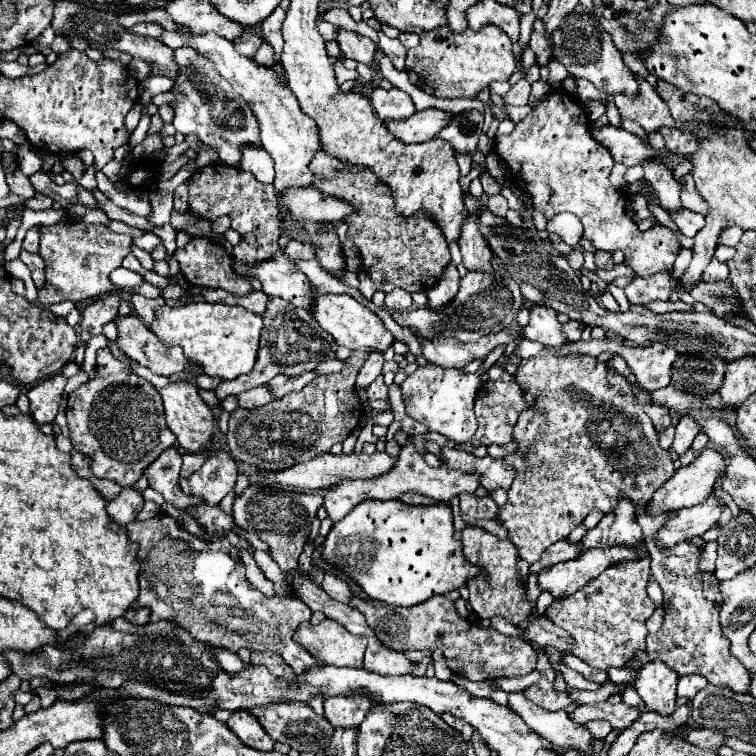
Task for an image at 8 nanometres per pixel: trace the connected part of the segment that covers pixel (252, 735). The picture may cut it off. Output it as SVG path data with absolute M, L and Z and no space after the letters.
M236 710L228 720L228 728L232 728L232 732L236 732L236 736L254 750L274 750L274 742L270 740L270 736L264 732L264 728L260 728L258 720L252 718L252 714L246 710Z

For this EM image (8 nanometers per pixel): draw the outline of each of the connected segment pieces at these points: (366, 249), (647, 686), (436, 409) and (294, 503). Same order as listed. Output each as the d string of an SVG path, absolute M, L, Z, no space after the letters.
M318 152L310 164L310 170L316 172L318 190L342 196L356 206L356 214L350 214L348 220L348 236L360 250L362 270L374 280L376 288L382 292L390 292L394 288L404 288L406 292L426 292L440 280L444 268L450 262L448 244L440 232L440 228L428 220L424 214L416 214L410 218L402 218L392 208L390 190L376 178L372 180L370 170L350 168L350 164L328 156L326 152Z
M654 660L636 674L634 688L644 700L646 710L660 716L670 716L676 708L676 682L678 674L662 660Z
M434 364L418 366L414 374L410 374L402 382L402 398L406 406L406 414L416 422L422 422L428 430L440 432L454 442L468 442L476 432L476 416L474 416L474 400L480 388L480 374L466 372L464 368L440 368Z
M250 484L234 498L234 522L248 532L256 532L260 540L270 546L272 560L282 572L298 568L298 556L310 534L310 524L322 506L322 492L292 492L268 484Z

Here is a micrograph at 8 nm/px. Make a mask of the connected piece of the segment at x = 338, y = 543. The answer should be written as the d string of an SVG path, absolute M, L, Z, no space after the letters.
M366 500L332 526L324 542L324 560L354 578L368 598L390 606L416 606L432 596L458 590L466 586L468 578L484 574L480 566L474 566L464 558L462 542L454 538L452 508L444 502L432 506L410 506L400 500Z

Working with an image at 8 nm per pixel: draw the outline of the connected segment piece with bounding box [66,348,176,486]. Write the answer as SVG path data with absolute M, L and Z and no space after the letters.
M108 348L98 350L96 376L68 396L66 420L68 420L68 428L70 428L72 446L74 446L74 450L88 454L92 458L94 476L114 480L120 486L134 486L138 482L138 478L144 474L144 468L148 468L166 448L176 444L176 436L166 426L160 396L150 396L146 392L142 394L140 378L136 374L132 374L124 362L114 358Z

